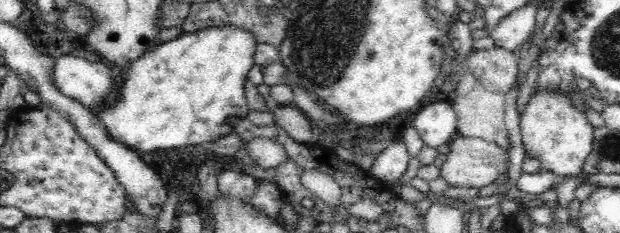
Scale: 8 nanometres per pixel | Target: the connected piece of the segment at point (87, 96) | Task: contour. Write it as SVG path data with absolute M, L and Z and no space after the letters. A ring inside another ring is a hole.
M67 54L55 60L53 81L61 94L97 110L107 104L115 90L112 74L105 62L91 63Z

